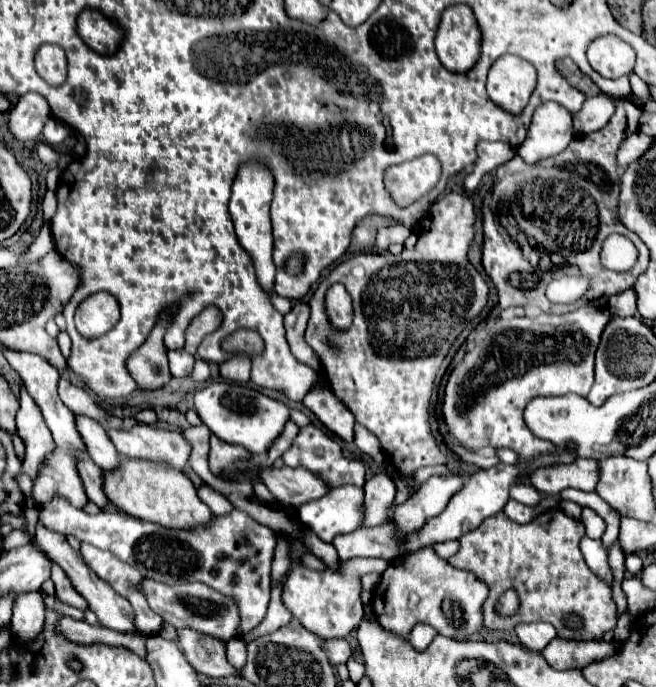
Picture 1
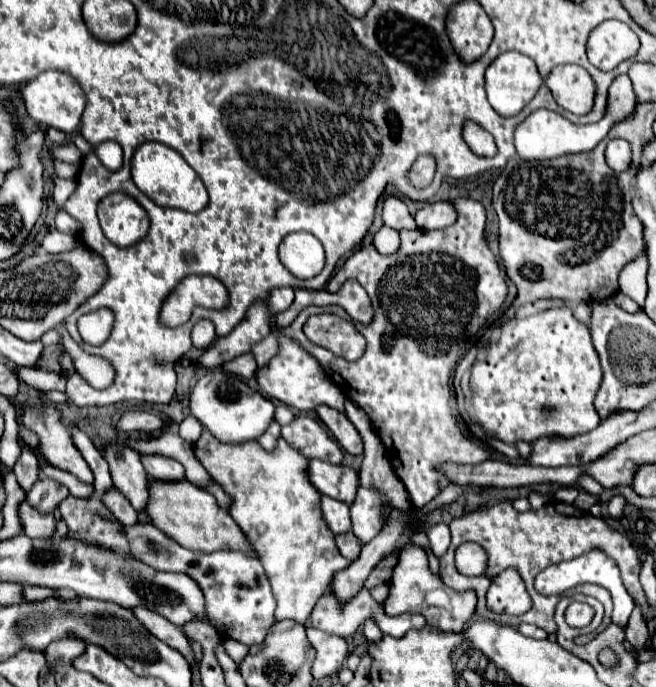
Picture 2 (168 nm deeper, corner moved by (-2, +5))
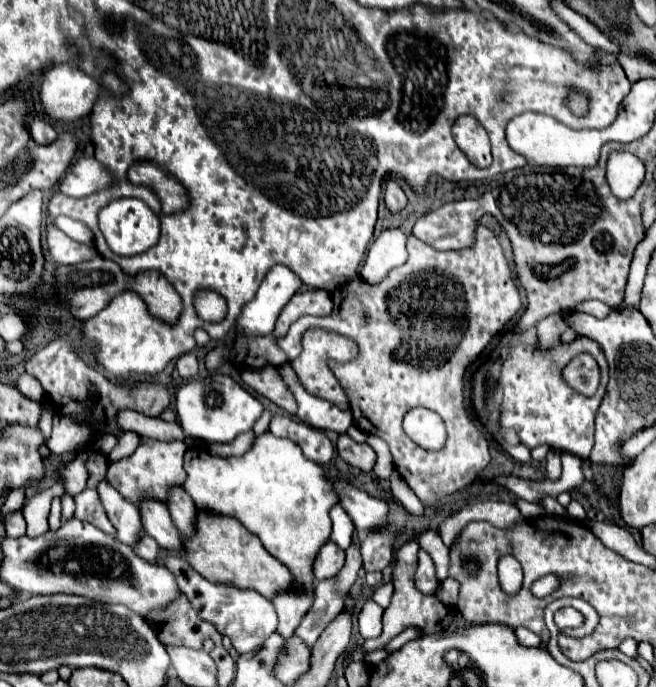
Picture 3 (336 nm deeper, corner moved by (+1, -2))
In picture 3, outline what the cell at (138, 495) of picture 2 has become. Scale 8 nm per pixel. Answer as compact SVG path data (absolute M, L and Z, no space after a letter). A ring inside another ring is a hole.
M142 498L138 504L140 504L138 512L140 512L144 532L148 532L162 548L180 550L182 534L172 524L166 504L162 504L160 500L154 500L154 498Z

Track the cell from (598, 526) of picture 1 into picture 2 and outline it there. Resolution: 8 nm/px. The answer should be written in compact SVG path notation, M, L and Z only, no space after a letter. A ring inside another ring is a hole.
M562 486L554 494L556 501L573 504L577 496L579 495L579 489L575 486Z

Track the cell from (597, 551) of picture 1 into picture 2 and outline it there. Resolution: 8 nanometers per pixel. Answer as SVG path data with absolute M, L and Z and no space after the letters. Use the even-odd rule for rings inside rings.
M591 551L591 553L585 553L585 555L579 555L571 561L571 565L549 565L547 569L543 569L537 577L535 577L535 589L537 593L541 595L559 595L567 589L573 589L575 585L581 585L581 583L595 583L595 585L601 585L605 589L611 591L611 597L613 597L613 605L615 605L615 613L611 617L611 621L615 625L619 625L621 629L627 627L627 621L629 621L629 615L633 611L633 599L629 597L627 589L623 587L621 583L621 575L619 575L619 567L615 565L615 561L611 561L605 553L599 553L599 551Z

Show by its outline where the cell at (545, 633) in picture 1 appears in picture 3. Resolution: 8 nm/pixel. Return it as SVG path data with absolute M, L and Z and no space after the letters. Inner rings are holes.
M516 628L516 636L518 636L520 644L524 644L524 646L540 646L542 644L542 640L534 632L530 632L526 628Z

